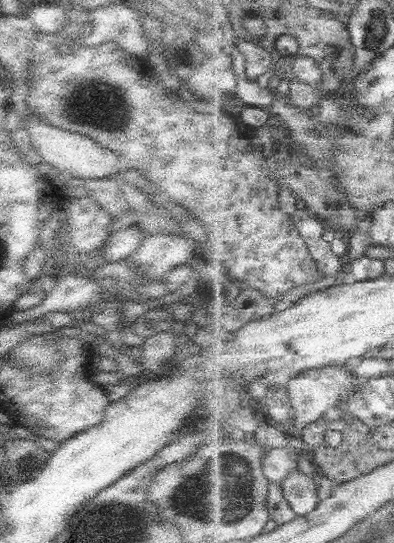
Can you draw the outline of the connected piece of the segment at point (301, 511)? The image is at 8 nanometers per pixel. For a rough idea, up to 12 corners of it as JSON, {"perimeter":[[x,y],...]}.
{"perimeter":[[294,470],[283,483],[298,516],[320,506],[318,483]]}

